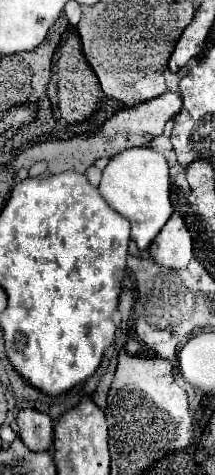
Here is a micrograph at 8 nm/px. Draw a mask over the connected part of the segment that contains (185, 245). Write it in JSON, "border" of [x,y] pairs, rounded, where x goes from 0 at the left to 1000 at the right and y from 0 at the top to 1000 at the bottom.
{"border":[[[833,448],[786,457],[786,469],[749,482],[693,520],[712,549],[786,566],[860,566],[898,545],[898,507]]]}

